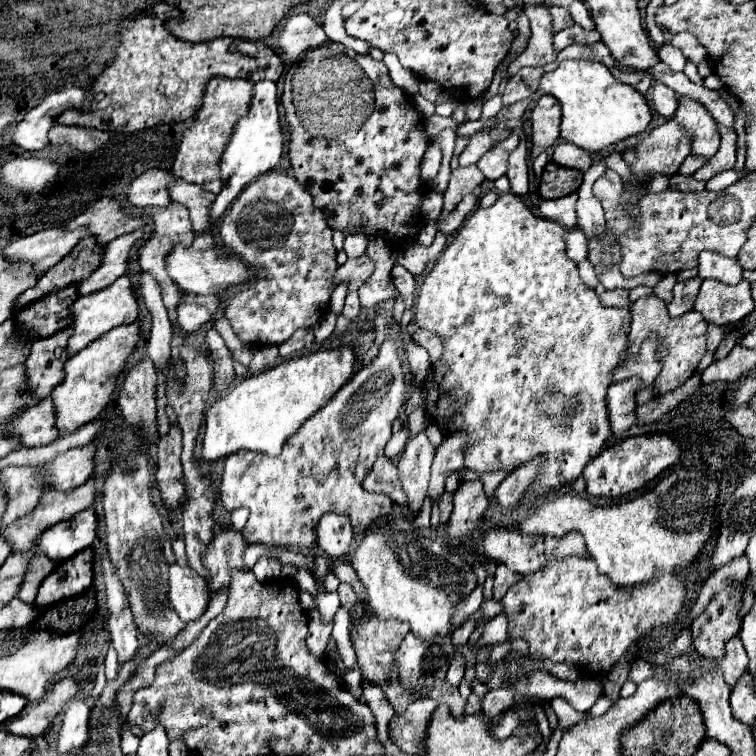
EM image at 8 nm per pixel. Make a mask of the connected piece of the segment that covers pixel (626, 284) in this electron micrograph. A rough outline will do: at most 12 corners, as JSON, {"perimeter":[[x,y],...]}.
{"perimeter":[[612,232],[594,236],[588,260],[606,290],[654,288],[662,274],[624,278],[622,248]]}

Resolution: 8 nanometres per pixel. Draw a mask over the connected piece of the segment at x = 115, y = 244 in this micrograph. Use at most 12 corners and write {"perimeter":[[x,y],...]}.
{"perimeter":[[142,230],[118,236],[102,250],[102,262],[76,284],[76,296],[98,292],[124,276],[130,250]]}

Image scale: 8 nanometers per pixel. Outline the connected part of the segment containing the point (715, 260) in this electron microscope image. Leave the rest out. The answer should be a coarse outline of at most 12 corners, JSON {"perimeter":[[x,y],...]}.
{"perimeter":[[700,252],[700,278],[724,284],[742,280],[736,258],[720,252]]}

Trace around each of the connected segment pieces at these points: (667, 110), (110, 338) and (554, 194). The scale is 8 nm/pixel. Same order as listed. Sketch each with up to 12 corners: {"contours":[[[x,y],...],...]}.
{"contours":[[[654,82],[650,106],[666,118],[676,112],[676,92]],[[138,324],[112,328],[64,364],[52,390],[58,434],[110,402]],[[546,164],[542,198],[572,194],[582,184],[580,170]]]}

